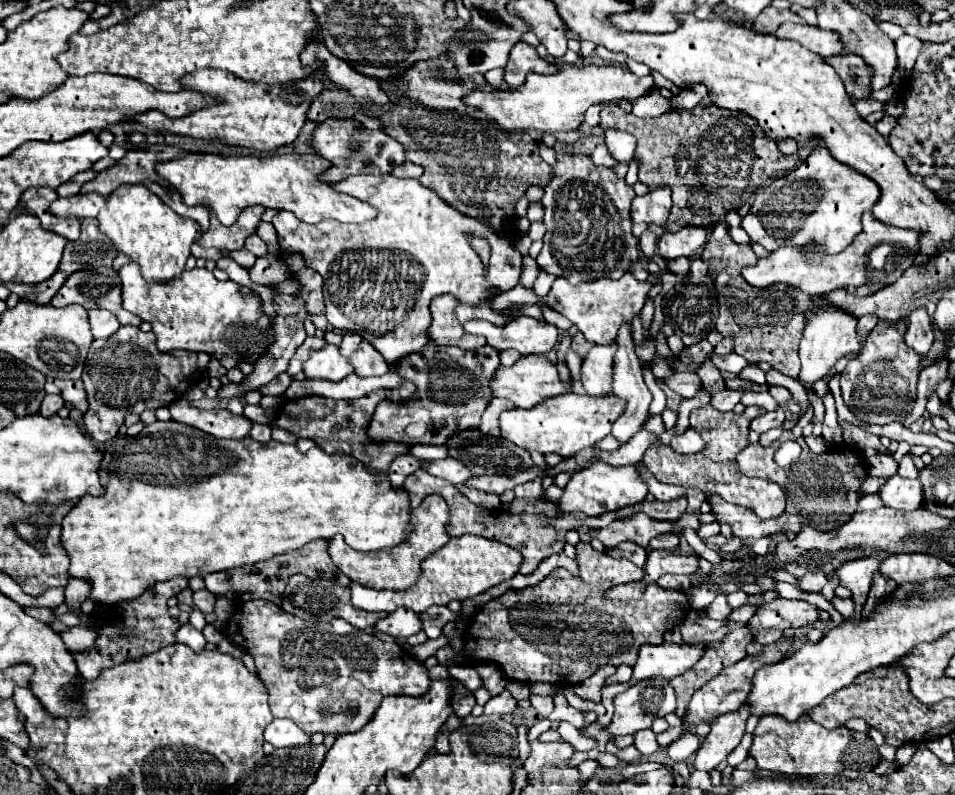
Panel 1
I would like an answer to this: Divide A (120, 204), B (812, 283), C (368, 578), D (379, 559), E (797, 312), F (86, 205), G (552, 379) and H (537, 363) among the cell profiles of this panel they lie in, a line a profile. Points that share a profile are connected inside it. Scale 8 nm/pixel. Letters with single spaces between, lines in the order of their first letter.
A
B
C D
E
F
G H

